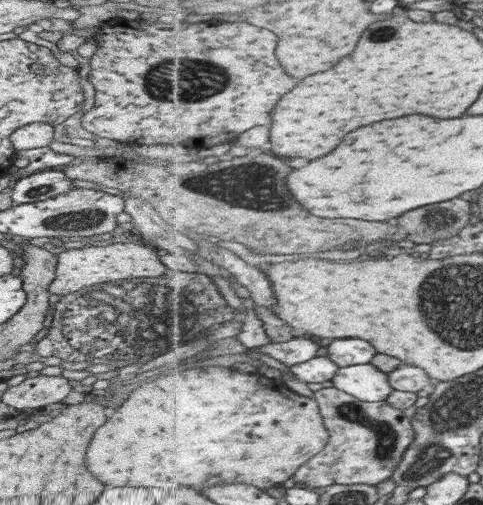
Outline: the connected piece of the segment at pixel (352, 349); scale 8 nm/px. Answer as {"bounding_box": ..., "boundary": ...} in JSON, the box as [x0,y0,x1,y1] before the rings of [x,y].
{"bounding_box":[325,339,378,368],"boundary":[[[335,339],[325,343],[327,356],[341,368],[369,364],[378,355],[377,349],[363,339]]]}

